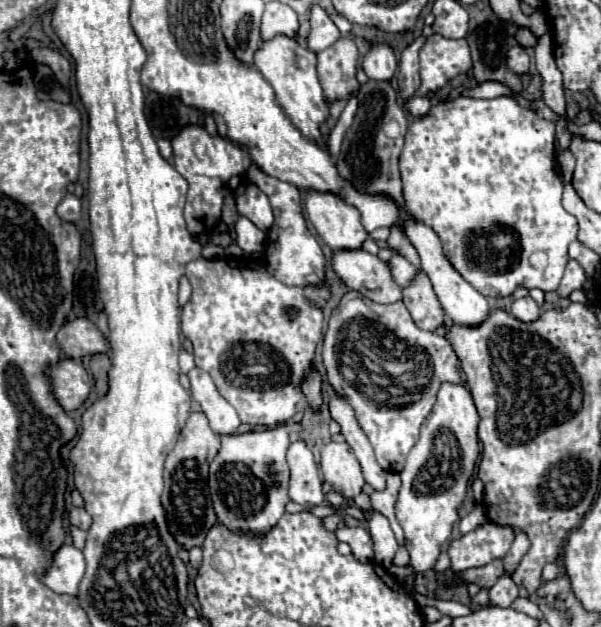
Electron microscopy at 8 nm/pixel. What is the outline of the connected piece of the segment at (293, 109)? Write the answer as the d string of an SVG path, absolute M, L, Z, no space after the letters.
M272 38L270 42L262 42L260 50L254 54L254 66L264 74L264 78L270 82L270 86L276 90L276 100L286 112L286 116L292 120L292 124L306 136L308 140L326 146L328 134L324 134L320 128L330 118L330 106L332 102L326 98L318 72L316 72L316 54L302 46L298 40L290 38Z

